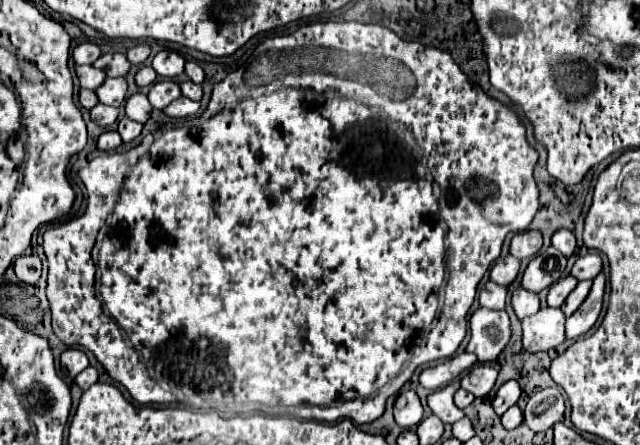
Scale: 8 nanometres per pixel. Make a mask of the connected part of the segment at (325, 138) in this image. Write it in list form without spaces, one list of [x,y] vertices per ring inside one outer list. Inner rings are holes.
[[[316,22],[316,24],[308,24],[296,30],[290,36],[268,38],[264,44],[256,48],[256,58],[252,62],[230,72],[222,82],[214,86],[210,104],[204,110],[204,114],[200,114],[198,118],[186,118],[182,128],[156,132],[152,134],[152,138],[154,138],[152,142],[141,141],[127,152],[98,156],[92,162],[88,162],[84,168],[80,168],[78,176],[82,178],[88,190],[86,212],[80,218],[48,228],[44,232],[44,244],[42,244],[48,258],[46,296],[52,310],[54,334],[66,346],[82,346],[90,350],[98,358],[98,362],[106,368],[106,372],[114,380],[124,384],[130,396],[140,404],[164,404],[164,398],[166,398],[164,390],[174,390],[176,400],[180,404],[192,406],[194,410],[216,410],[224,414],[228,412],[250,414],[260,406],[296,408],[296,406],[308,404],[310,420],[336,422],[336,420],[346,418],[356,424],[374,422],[376,418],[384,414],[386,398],[398,393],[402,386],[412,378],[418,366],[454,356],[454,352],[458,350],[458,346],[462,344],[468,332],[468,310],[476,298],[476,288],[482,276],[486,274],[486,270],[490,268],[490,264],[493,264],[500,256],[506,234],[526,230],[538,212],[538,188],[534,182],[534,166],[538,162],[538,150],[528,144],[526,126],[520,120],[520,116],[512,108],[504,106],[500,100],[490,98],[482,88],[480,90],[478,86],[472,88],[472,82],[468,80],[468,76],[458,68],[458,64],[452,60],[448,52],[440,48],[424,46],[414,40],[404,40],[382,24]],[[438,202],[440,202],[442,224],[446,226],[446,246],[448,246],[446,269],[445,232],[442,232],[442,228],[438,226]],[[110,212],[114,220],[112,220],[112,226],[108,226],[102,234],[98,266],[100,266],[100,296],[112,318],[102,310],[102,304],[94,294],[96,263],[91,254],[92,246],[96,242],[96,234],[104,226],[106,214]],[[446,270],[448,270],[448,282],[446,282],[444,310],[438,318],[438,324],[428,336],[428,344],[416,350],[412,355],[410,350],[416,336],[428,330],[432,320],[438,314],[438,294],[444,286]],[[122,330],[126,332],[132,346],[128,346],[126,340],[122,338]]]

